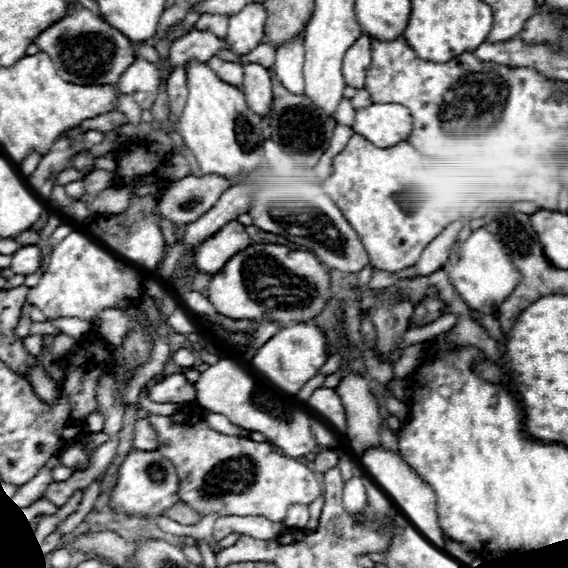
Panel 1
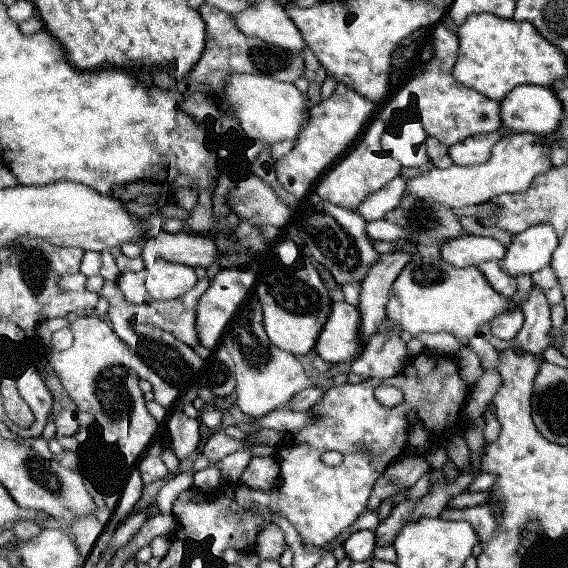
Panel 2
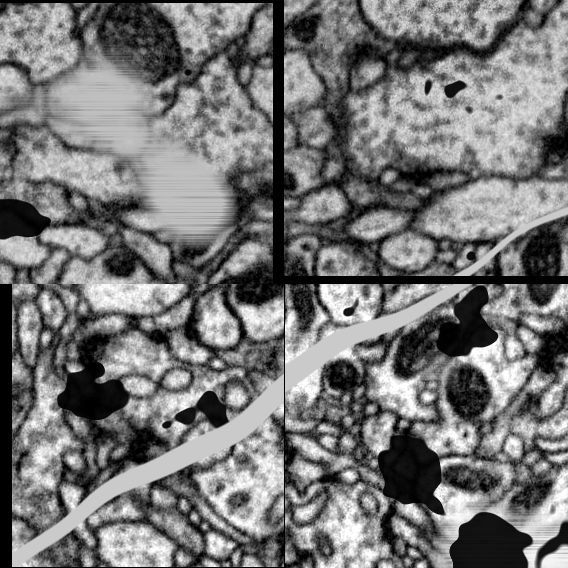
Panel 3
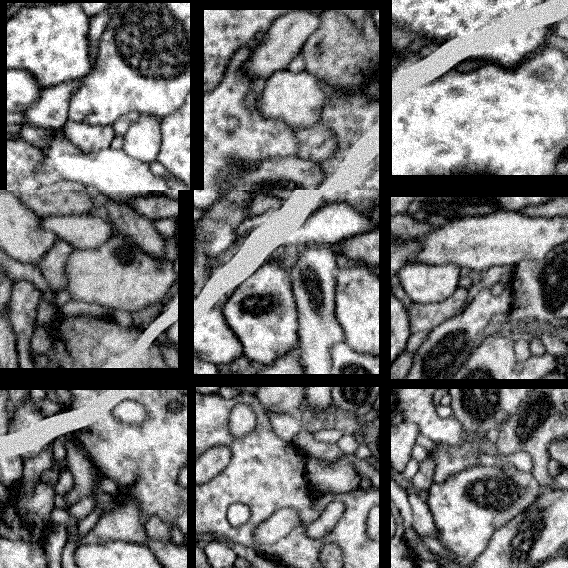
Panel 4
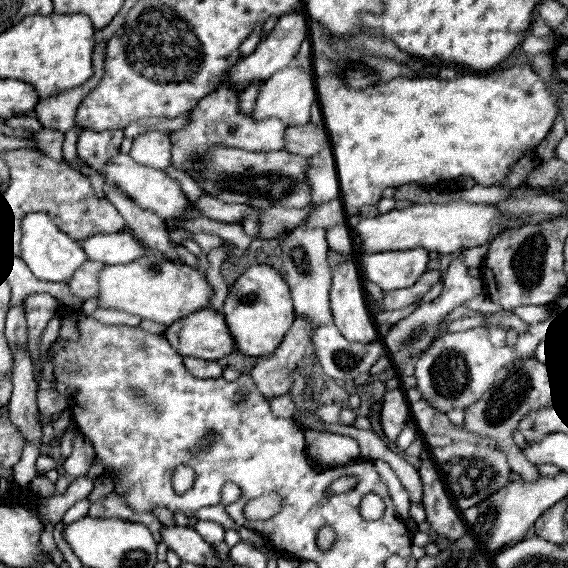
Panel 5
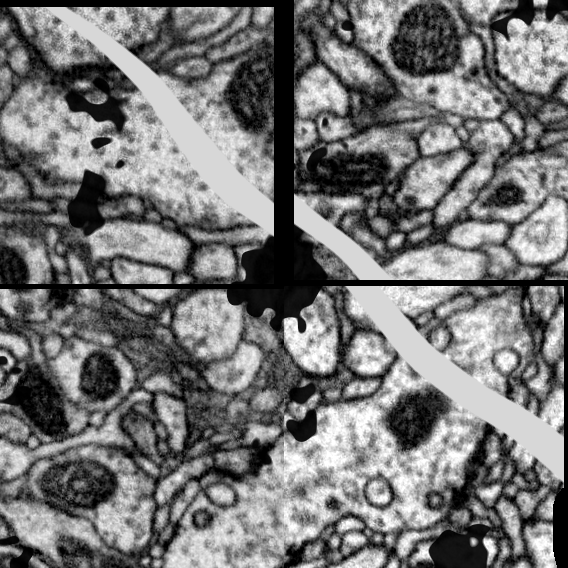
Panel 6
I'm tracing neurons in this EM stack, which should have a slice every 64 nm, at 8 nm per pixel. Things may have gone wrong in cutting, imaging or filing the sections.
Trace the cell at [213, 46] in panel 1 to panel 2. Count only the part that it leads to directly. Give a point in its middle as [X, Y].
[533, 334]

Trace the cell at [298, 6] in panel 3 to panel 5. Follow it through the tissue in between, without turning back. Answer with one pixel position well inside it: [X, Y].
[277, 51]

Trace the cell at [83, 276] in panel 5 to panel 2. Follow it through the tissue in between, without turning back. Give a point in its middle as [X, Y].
[505, 286]

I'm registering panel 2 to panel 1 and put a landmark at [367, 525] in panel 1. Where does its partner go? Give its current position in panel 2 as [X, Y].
[29, 276]

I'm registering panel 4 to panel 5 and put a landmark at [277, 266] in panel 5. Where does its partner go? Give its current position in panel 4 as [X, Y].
[280, 275]

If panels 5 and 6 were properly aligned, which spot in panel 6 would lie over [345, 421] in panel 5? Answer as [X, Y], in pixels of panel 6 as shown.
[228, 435]

